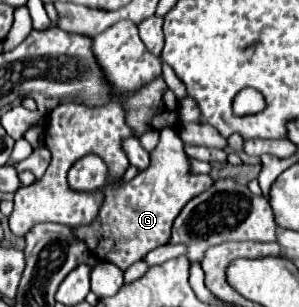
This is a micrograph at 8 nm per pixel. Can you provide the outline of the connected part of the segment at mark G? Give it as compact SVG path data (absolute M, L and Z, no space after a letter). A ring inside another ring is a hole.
M169 128L161 132L159 144L151 152L151 164L129 182L125 182L123 176L109 182L107 166L97 156L85 156L83 162L81 192L101 190L103 202L95 220L87 226L75 226L73 232L87 244L87 248L91 248L91 252L95 252L95 256L99 256L99 260L111 262L121 270L143 260L143 256L153 248L169 244L175 216L191 198L213 186L213 178L209 174L193 174L187 170L189 160L183 152L183 142L177 132Z

